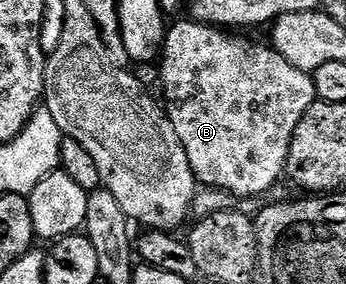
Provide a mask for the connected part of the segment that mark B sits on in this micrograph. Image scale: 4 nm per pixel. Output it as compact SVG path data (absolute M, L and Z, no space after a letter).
M192 18L181 20L177 25L170 27L165 33L165 43L159 53L159 67L161 69L160 87L165 88L165 100L163 107L165 115L169 117L171 126L175 126L175 134L179 134L179 142L183 142L183 150L187 150L187 162L191 162L191 170L195 174L198 185L207 188L220 188L222 192L228 192L230 197L237 196L261 196L264 192L269 192L277 184L280 176L286 175L285 163L289 157L289 147L291 138L295 134L295 126L307 114L307 110L317 100L315 82L310 73L299 70L299 66L291 66L283 54L279 54L272 48L257 44L254 48L248 48L243 41L232 31L221 26L212 24L202 24Z

